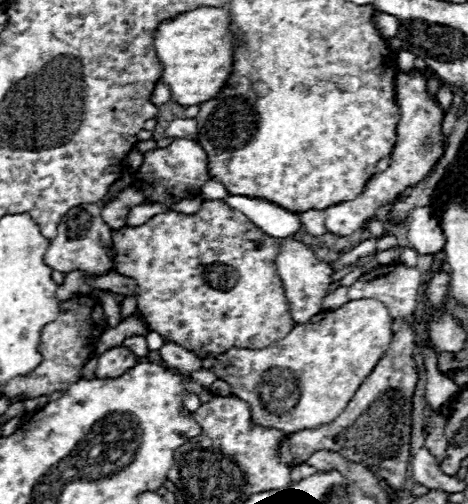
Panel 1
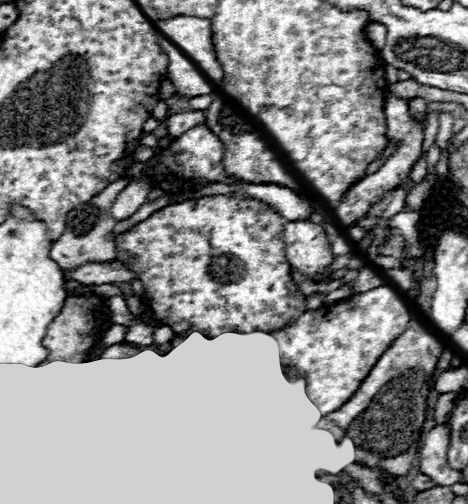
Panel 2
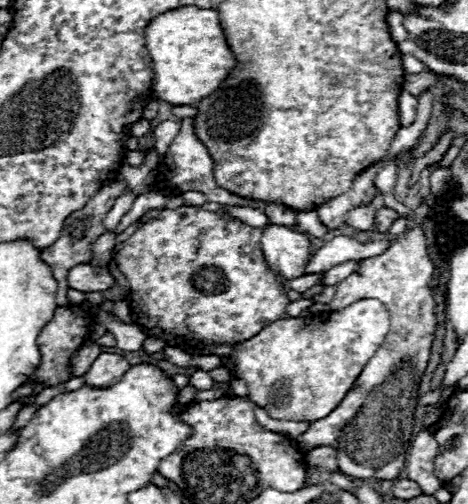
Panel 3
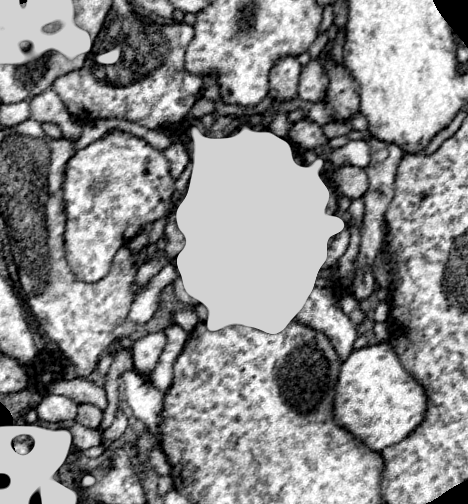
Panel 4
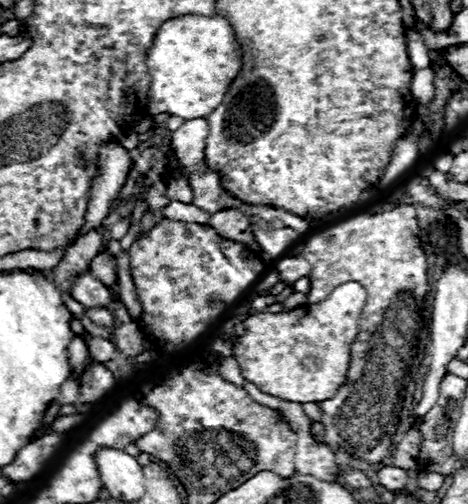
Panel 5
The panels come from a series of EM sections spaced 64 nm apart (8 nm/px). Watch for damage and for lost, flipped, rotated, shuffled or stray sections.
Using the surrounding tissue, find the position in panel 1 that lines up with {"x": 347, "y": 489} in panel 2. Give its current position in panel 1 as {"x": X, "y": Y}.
{"x": 340, "y": 495}

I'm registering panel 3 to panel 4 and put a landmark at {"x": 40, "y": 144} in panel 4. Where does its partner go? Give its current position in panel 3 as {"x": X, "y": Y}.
{"x": 346, "y": 443}

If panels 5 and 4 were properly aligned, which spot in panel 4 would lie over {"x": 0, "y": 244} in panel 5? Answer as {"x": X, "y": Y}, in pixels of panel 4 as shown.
{"x": 455, "y": 146}

